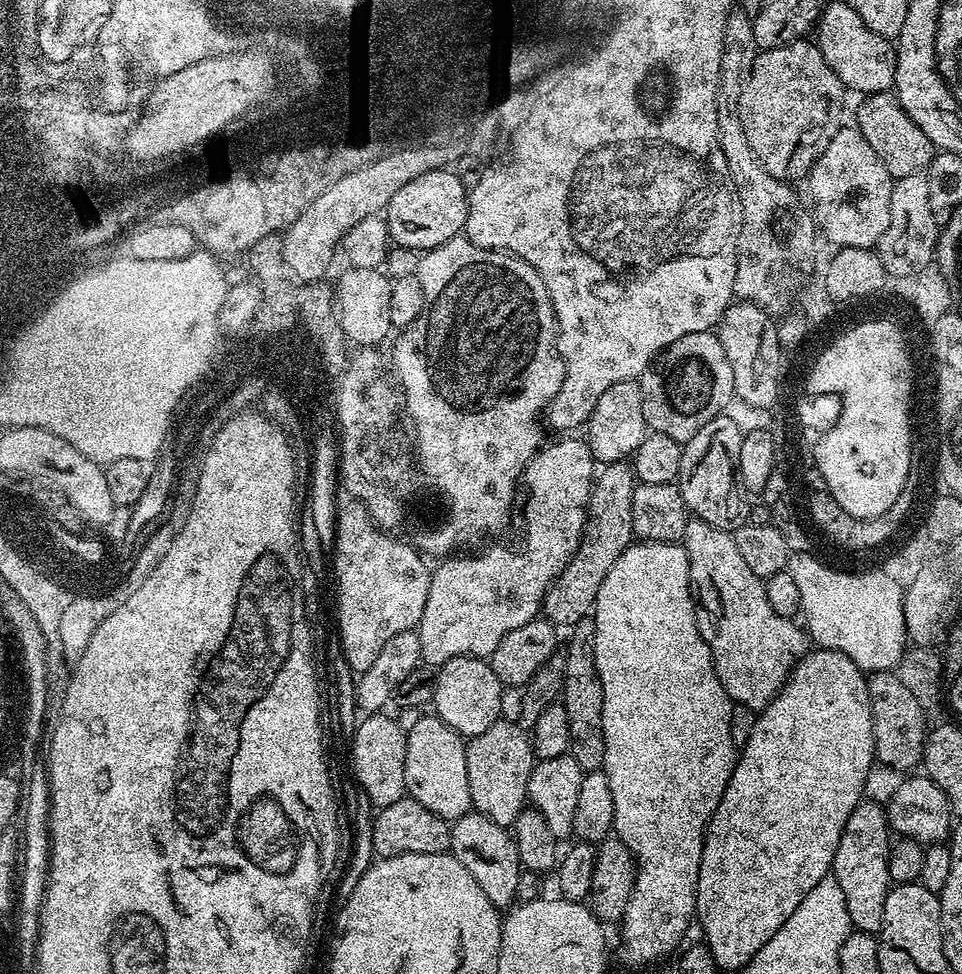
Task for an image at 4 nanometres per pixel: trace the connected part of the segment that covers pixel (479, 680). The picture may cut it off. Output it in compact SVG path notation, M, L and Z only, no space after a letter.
M459 656L450 658L450 662L439 665L436 676L436 689L432 700L436 703L435 715L446 726L450 726L460 736L471 738L490 730L496 720L501 719L500 707L505 685L500 683L498 674L494 674L491 663L479 656Z

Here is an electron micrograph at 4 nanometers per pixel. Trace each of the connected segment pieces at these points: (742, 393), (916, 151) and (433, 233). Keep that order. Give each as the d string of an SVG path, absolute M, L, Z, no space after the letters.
M733 302L722 314L718 325L718 335L722 342L722 350L726 350L730 370L734 370L734 390L737 399L742 403L748 403L750 407L760 407L762 404L771 403L773 397L776 396L776 377L780 362L780 349L773 317L757 304Z
M891 91L865 95L860 100L860 109L856 112L855 127L859 128L862 138L870 142L870 147L886 166L886 170L896 180L906 178L910 174L924 172L932 161L934 146L930 138L914 121L906 110L897 102Z
M451 170L424 173L402 186L386 209L388 238L393 245L427 250L461 235L468 213L469 189Z

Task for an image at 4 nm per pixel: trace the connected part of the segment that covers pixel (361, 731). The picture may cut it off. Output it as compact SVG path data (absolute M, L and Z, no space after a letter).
M388 714L365 715L351 733L350 740L352 772L373 809L379 810L401 800L406 795L406 733L399 722Z

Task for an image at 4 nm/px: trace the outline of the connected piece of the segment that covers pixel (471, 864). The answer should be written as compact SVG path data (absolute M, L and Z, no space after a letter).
M478 811L467 812L462 818L451 821L452 847L450 854L482 886L482 894L490 898L490 902L498 910L508 910L517 903L516 896L520 892L520 882L522 879L522 865L518 858L516 841L509 829L498 826L490 822Z

